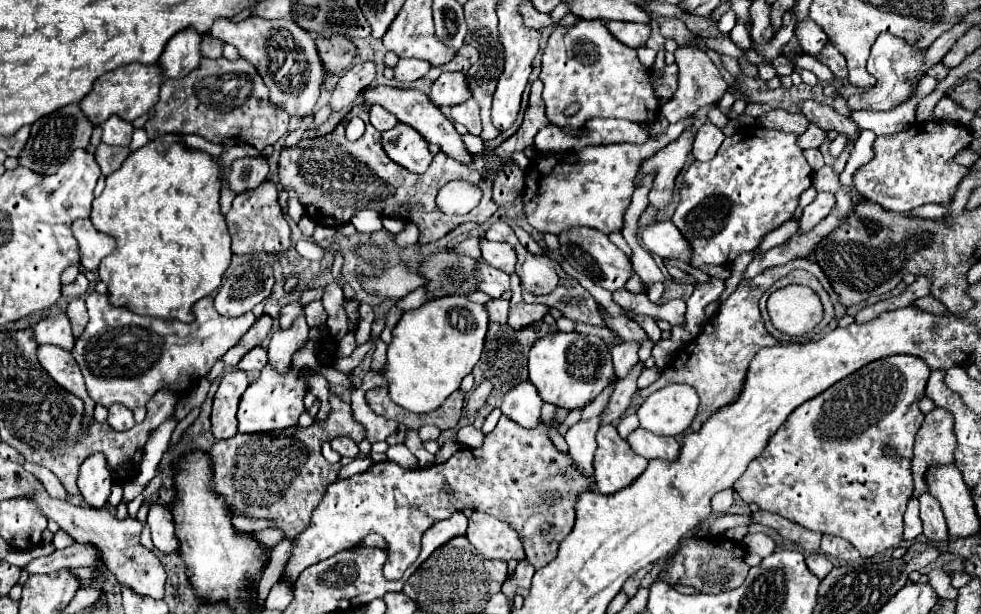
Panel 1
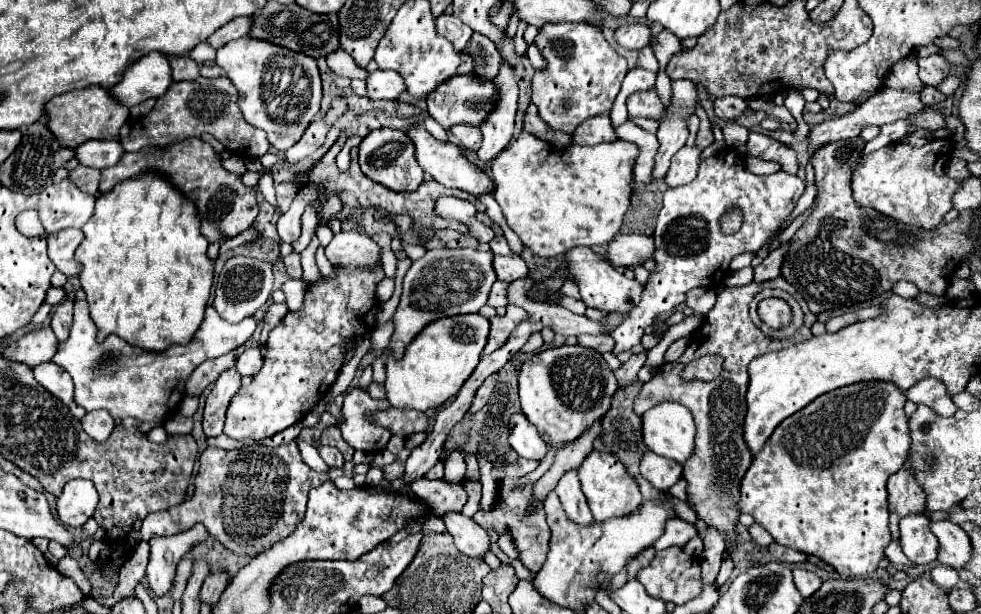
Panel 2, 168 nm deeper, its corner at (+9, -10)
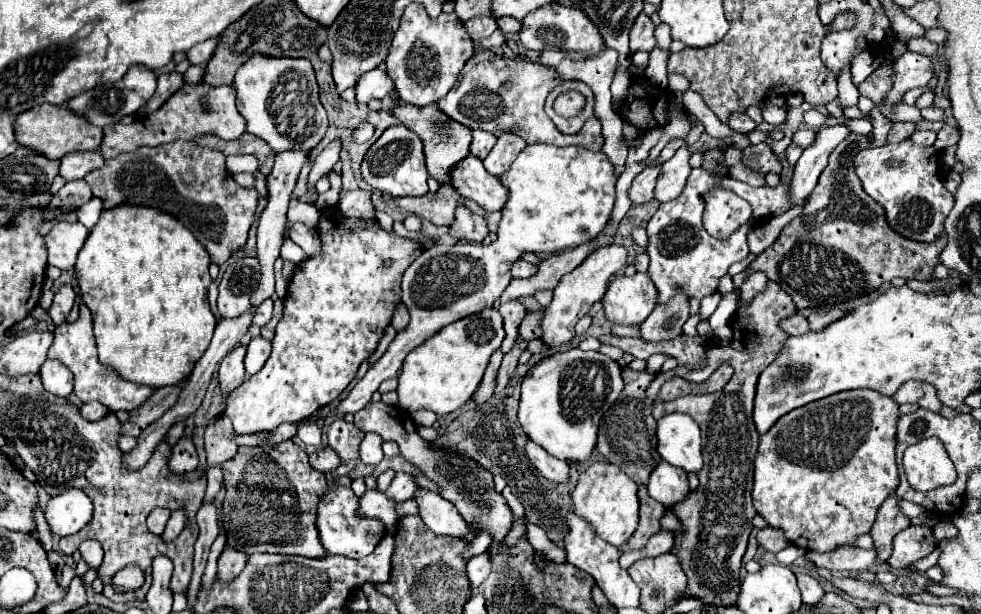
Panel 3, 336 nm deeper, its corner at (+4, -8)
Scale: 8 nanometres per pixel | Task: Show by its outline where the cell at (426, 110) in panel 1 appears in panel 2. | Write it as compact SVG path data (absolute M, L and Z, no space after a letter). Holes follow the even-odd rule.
M412 128L408 134L410 134L410 138L412 138L414 146L416 146L416 158L418 158L420 166L436 182L440 182L442 186L448 186L448 188L464 190L464 192L468 192L468 194L472 194L476 198L480 198L482 194L492 194L494 192L492 178L482 168L476 168L474 164L470 164L468 158L464 156L464 152L460 150L460 146L456 146L452 142L440 142L432 134L428 134L424 128Z

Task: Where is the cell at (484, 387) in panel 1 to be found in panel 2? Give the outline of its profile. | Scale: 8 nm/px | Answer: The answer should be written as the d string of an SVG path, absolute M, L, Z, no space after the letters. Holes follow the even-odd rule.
M492 374L480 388L478 388L478 392L476 392L476 396L474 396L474 402L472 402L472 408L470 408L470 412L474 410L474 412L478 412L486 402L488 402L488 398L490 398L490 394L492 394L492 390L496 388L496 384L498 384L498 374Z

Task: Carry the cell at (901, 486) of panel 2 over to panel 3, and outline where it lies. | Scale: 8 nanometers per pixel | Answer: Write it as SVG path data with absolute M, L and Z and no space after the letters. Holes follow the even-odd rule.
M893 492L887 502L881 504L879 512L877 512L877 520L873 524L873 530L869 532L871 538L875 540L875 550L877 550L877 558L881 562L885 562L893 550L893 538L895 534L899 534L901 530L905 530L911 524L911 518L905 516L899 508L899 496Z

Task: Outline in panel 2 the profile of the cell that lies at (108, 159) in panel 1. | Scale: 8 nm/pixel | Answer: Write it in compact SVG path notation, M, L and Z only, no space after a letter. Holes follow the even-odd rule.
M78 166L68 174L68 180L72 184L78 184L78 188L86 194L96 194L98 192L98 180L100 180L100 170Z

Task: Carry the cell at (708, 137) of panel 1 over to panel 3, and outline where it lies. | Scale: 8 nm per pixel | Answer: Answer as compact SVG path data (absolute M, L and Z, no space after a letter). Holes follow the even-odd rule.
M681 146L675 152L675 156L663 164L661 178L657 180L657 186L655 186L655 198L659 202L669 202L683 192L685 182L691 174L689 158L691 158L689 146Z

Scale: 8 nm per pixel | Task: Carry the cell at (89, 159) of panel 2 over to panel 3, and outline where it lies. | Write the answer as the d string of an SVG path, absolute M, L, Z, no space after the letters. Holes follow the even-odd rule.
M101 150L69 152L69 154L65 154L65 158L61 158L59 174L65 180L77 180L77 178L85 178L91 170L95 170L103 164L105 164L105 158L103 158Z

